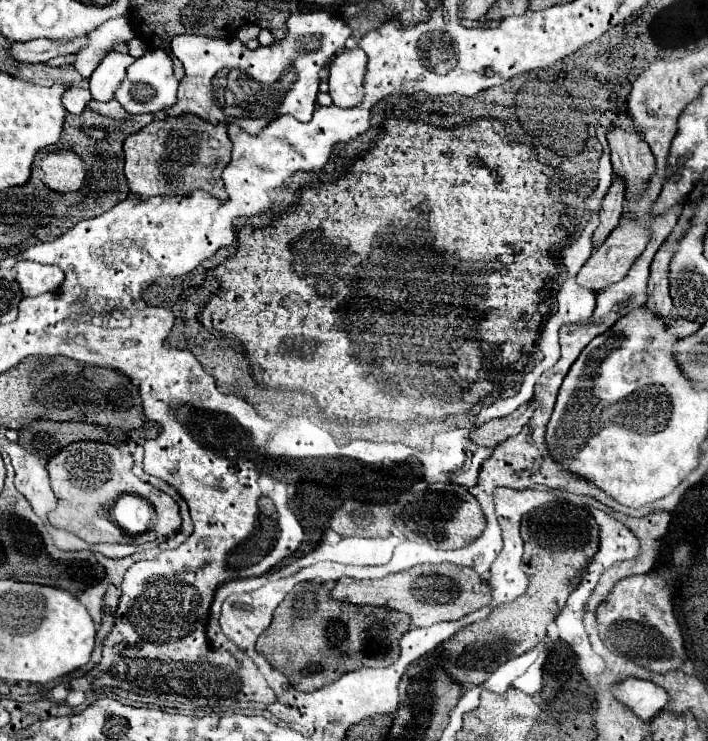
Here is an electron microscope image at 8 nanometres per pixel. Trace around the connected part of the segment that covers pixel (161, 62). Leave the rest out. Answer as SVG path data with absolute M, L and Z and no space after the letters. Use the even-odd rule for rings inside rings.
M159 48L143 54L127 68L127 76L115 92L115 98L129 114L155 114L177 102L177 86L179 82L173 76L173 62L169 54Z

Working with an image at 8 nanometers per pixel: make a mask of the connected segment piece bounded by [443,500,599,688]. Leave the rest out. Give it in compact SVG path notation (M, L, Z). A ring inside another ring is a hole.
M557 500L557 502L549 502L545 506L535 508L521 520L521 538L525 542L523 570L531 578L527 592L521 594L519 598L515 598L513 602L495 608L487 620L465 626L451 640L443 642L443 666L451 674L451 678L455 678L463 688L483 684L499 668L499 664L529 652L547 636L547 626L557 618L559 610L563 610L571 590L575 590L575 584L579 584L579 578L587 570L589 562L593 560L593 554L597 554L599 526L597 526L595 518L583 506L575 506L575 504Z

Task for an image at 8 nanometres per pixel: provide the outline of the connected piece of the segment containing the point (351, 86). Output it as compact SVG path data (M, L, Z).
M361 48L341 50L329 66L329 94L339 108L359 106L363 102L363 78L367 56Z

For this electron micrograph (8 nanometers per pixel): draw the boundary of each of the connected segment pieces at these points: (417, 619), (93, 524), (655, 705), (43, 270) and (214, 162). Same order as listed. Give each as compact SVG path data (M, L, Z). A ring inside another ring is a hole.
M449 562L413 566L409 570L389 574L379 580L341 578L331 594L335 600L357 606L387 606L399 612L407 612L415 626L431 626L443 620L459 620L465 614L491 602L491 588L473 568L455 566Z
M73 442L65 446L57 456L49 460L49 478L51 478L51 488L57 496L57 508L51 510L49 522L55 528L63 528L67 532L77 534L81 540L87 544L99 544L99 542L113 542L113 544L143 544L147 540L153 540L157 536L169 536L175 534L181 526L181 516L179 516L179 506L177 502L169 496L163 494L159 488L143 482L133 474L133 456L127 452L121 452L119 448L105 444L105 442ZM75 466L79 472L87 474L87 478L77 478ZM121 494L137 494L145 498L153 508L155 508L155 520L149 532L141 536L129 536L125 530L121 530L113 520L109 512L103 512L113 504L115 498Z
M627 678L613 688L613 694L643 720L651 720L667 704L665 690L649 680Z
M17 262L15 264L15 280L23 292L23 296L41 296L47 292L55 292L63 284L63 272L57 266L37 264L37 262Z
M193 114L179 118L153 120L139 132L131 134L125 144L125 178L131 194L139 200L165 196L175 190L179 196L195 190L211 192L219 202L227 202L227 192L221 182L221 172L231 156L231 140L227 126L213 126Z

